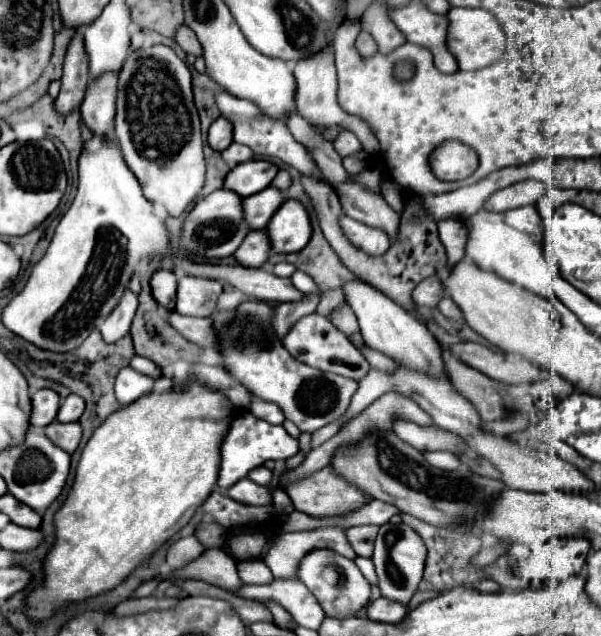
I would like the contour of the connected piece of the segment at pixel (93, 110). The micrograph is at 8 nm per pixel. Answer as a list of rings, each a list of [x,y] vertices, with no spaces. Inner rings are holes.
[[[107,71],[87,83],[85,99],[81,103],[81,115],[95,135],[113,133],[115,87],[117,75],[113,71]]]

